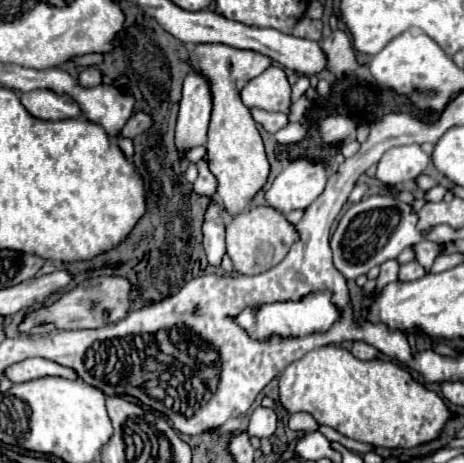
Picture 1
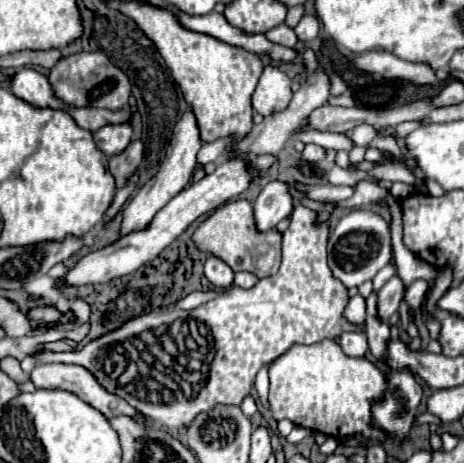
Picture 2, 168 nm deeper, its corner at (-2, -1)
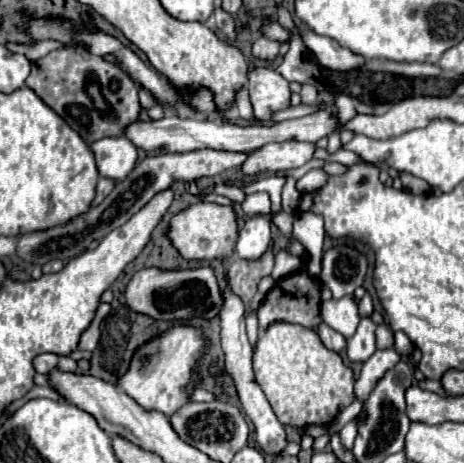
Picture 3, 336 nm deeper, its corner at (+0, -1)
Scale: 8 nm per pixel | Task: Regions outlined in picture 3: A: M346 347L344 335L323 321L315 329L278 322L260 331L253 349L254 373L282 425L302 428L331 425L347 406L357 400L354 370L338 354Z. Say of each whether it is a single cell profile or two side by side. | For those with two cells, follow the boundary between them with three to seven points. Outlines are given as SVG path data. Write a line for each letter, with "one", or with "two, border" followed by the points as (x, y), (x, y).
A: two, border (315, 328), (318, 339), (327, 348), (333, 349), (337, 353)

